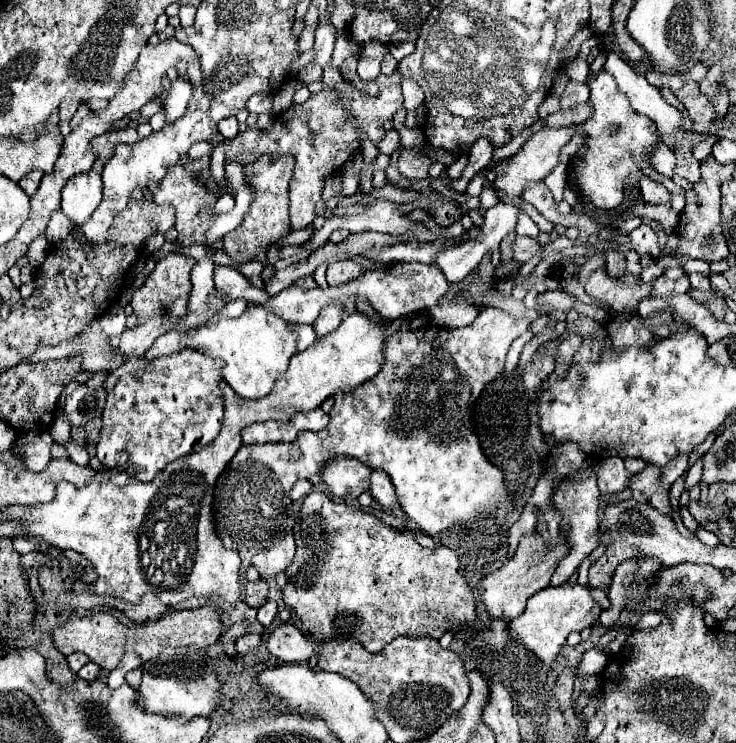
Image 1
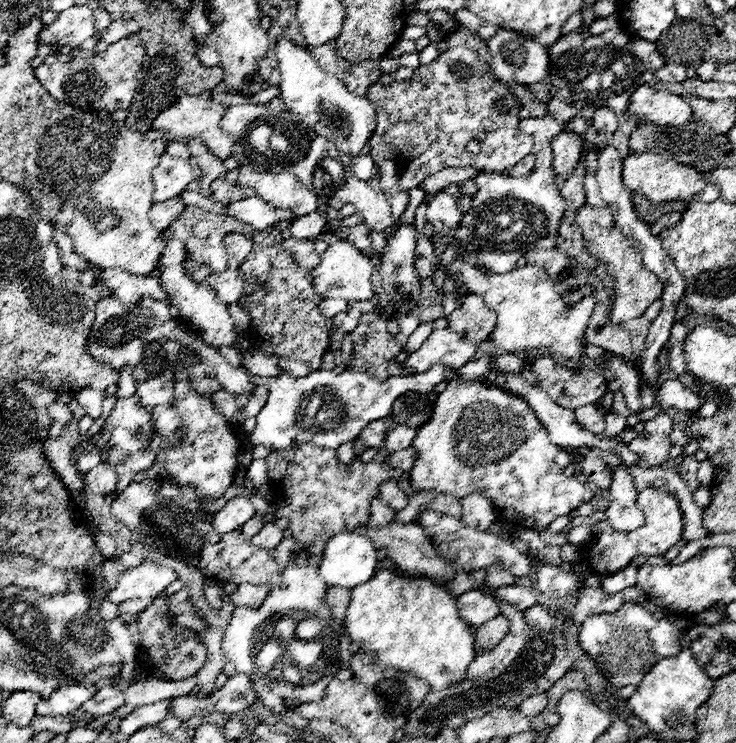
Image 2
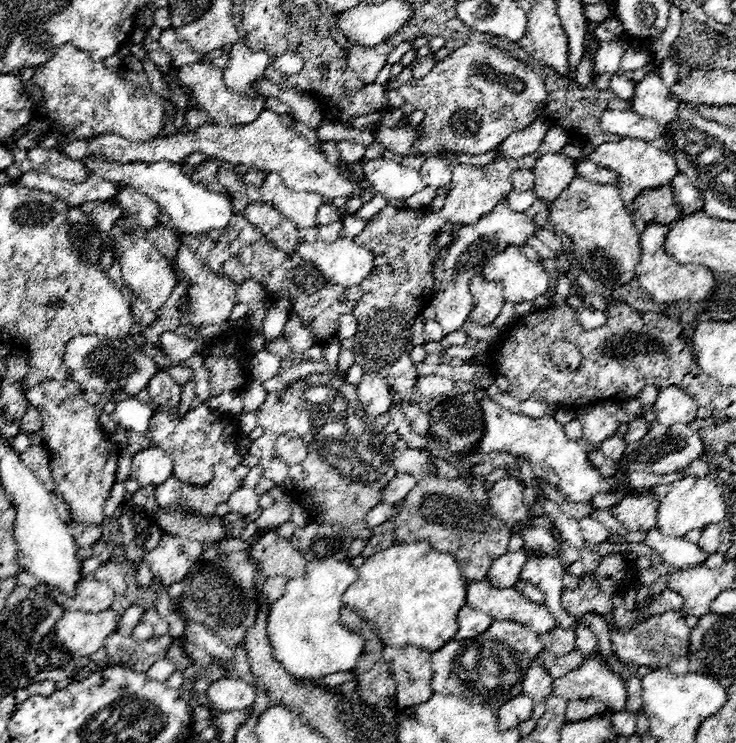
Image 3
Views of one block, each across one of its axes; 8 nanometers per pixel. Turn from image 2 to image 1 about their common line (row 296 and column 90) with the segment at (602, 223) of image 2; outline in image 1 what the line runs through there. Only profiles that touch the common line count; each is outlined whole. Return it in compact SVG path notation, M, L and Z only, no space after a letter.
M212 606L170 612L154 622L144 622L144 624L134 624L134 622L122 624L112 614L98 612L98 614L84 616L84 618L72 618L64 626L56 628L54 644L64 656L68 656L72 652L82 652L82 654L88 654L90 660L96 662L100 668L114 670L126 652L134 652L142 658L142 662L148 662L148 660L156 658L164 646L208 648L220 638L220 632L222 632L220 616L218 616L216 608L212 608Z

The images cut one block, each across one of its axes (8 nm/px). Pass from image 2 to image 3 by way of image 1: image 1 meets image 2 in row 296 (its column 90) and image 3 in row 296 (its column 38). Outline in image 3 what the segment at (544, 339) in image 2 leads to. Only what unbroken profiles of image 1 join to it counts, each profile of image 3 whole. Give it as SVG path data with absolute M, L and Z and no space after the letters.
M508 246L502 254L490 258L482 274L490 282L502 282L506 302L534 302L548 290L548 272L530 262L518 246Z

